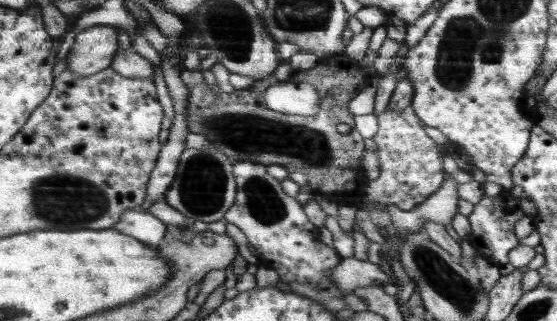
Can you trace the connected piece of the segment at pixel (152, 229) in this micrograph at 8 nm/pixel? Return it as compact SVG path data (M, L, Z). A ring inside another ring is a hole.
M139 209L138 211L125 211L112 229L134 237L140 243L146 243L148 247L150 245L156 247L166 235L168 227L150 212Z

